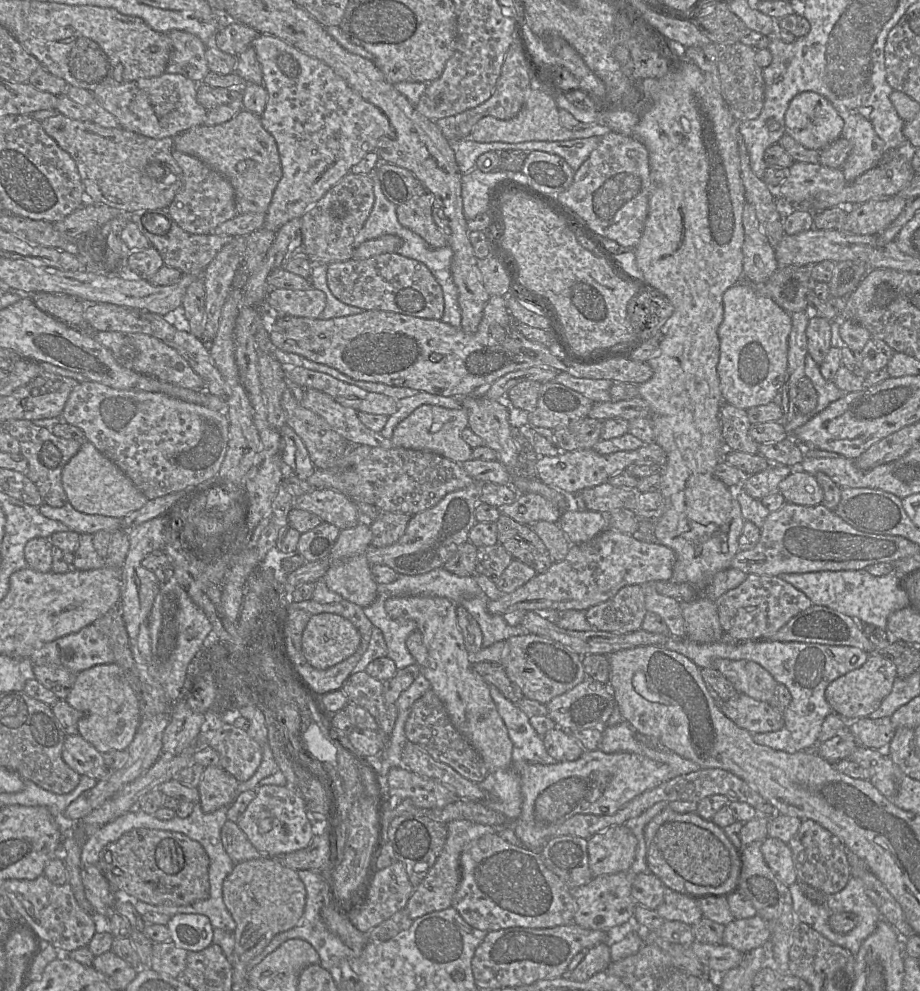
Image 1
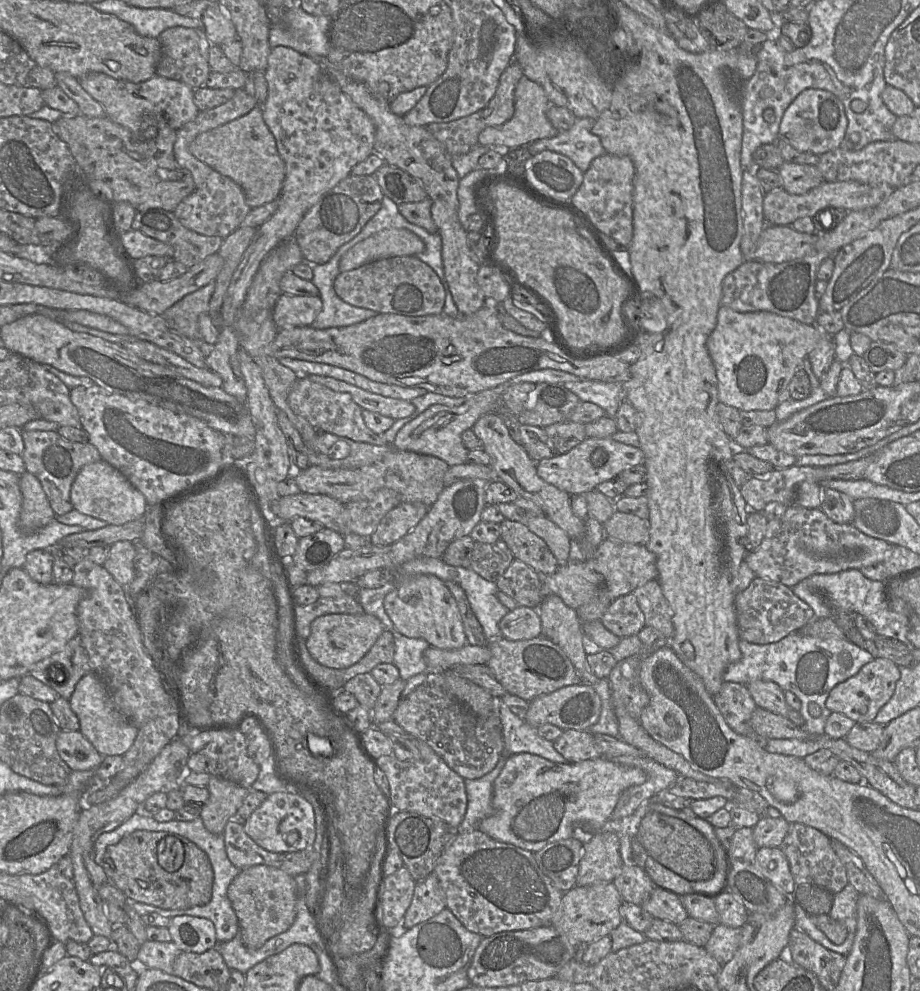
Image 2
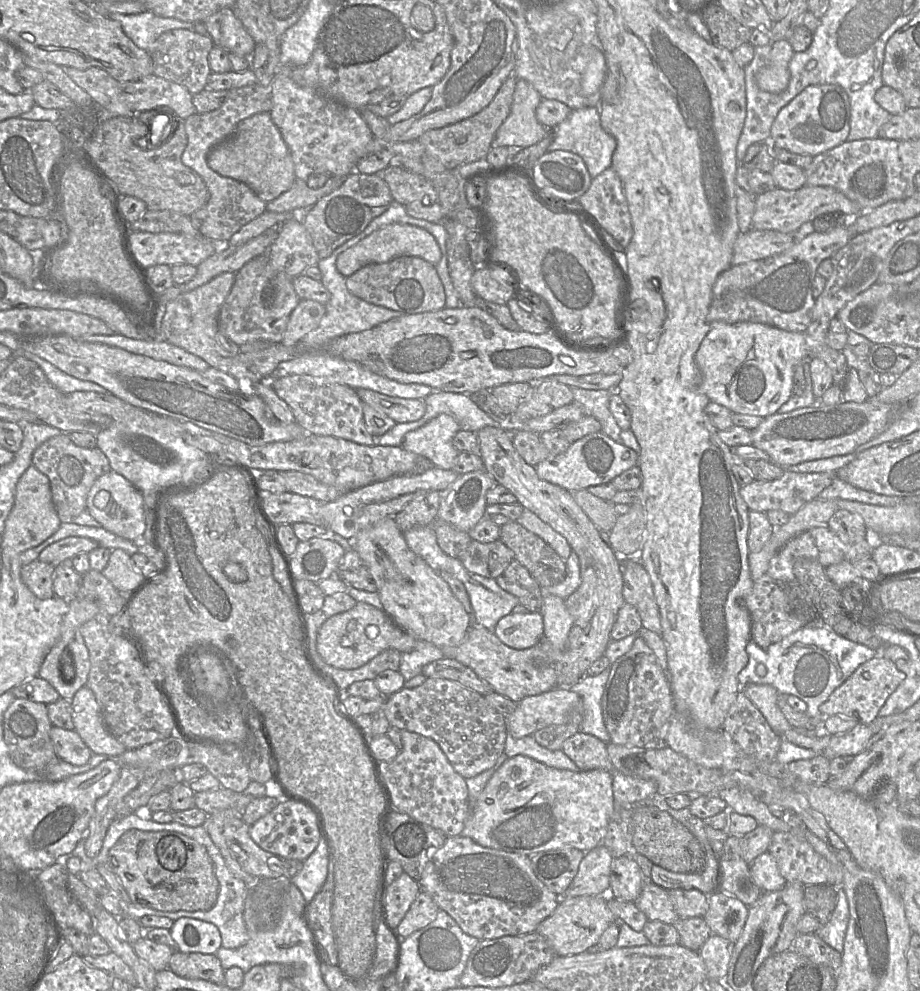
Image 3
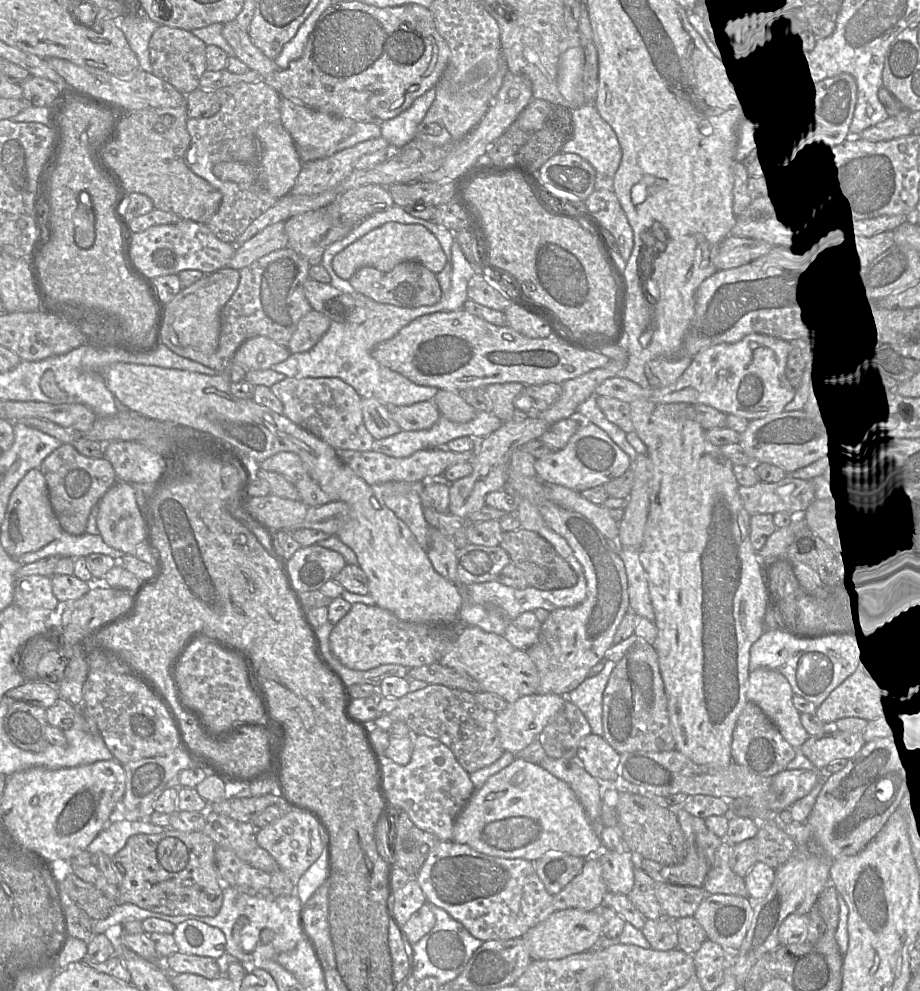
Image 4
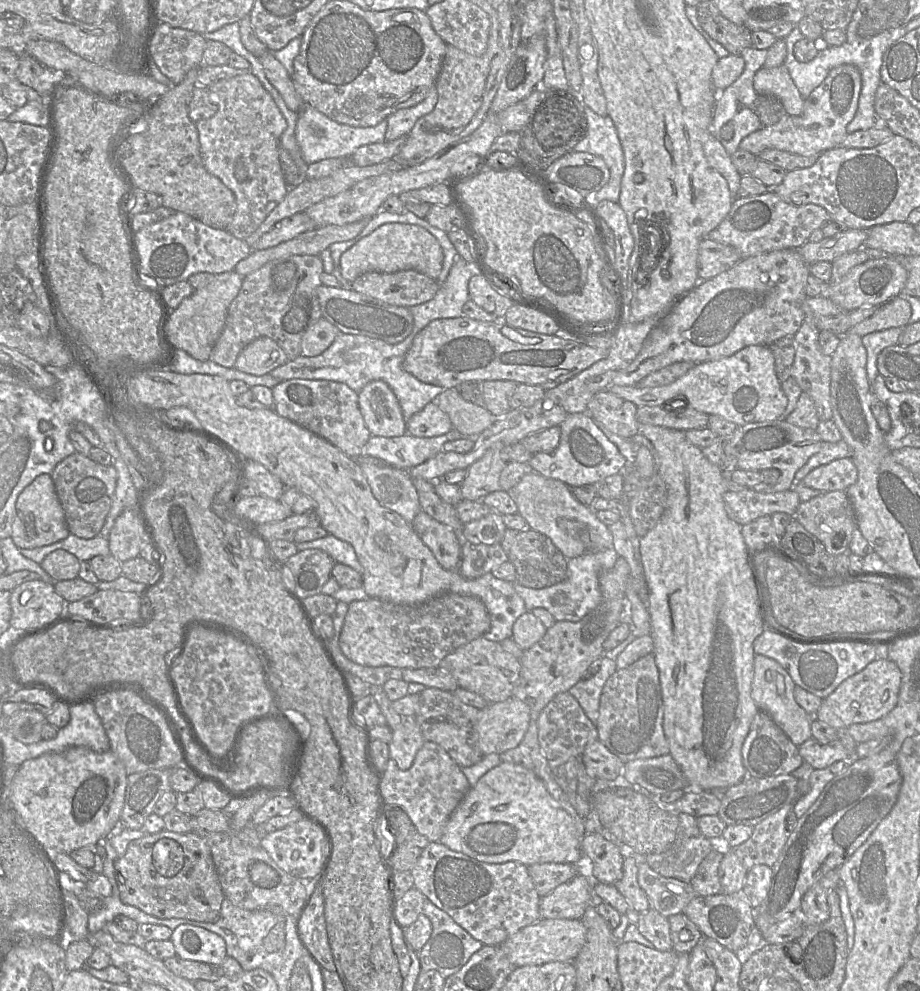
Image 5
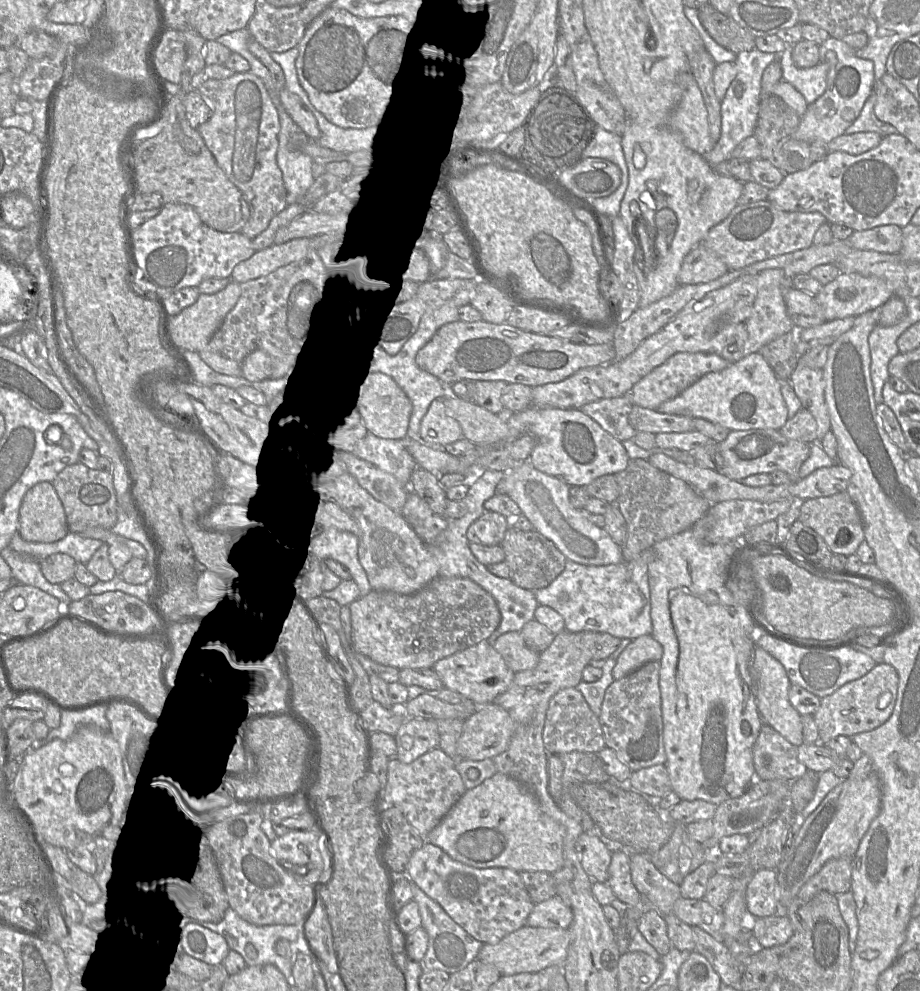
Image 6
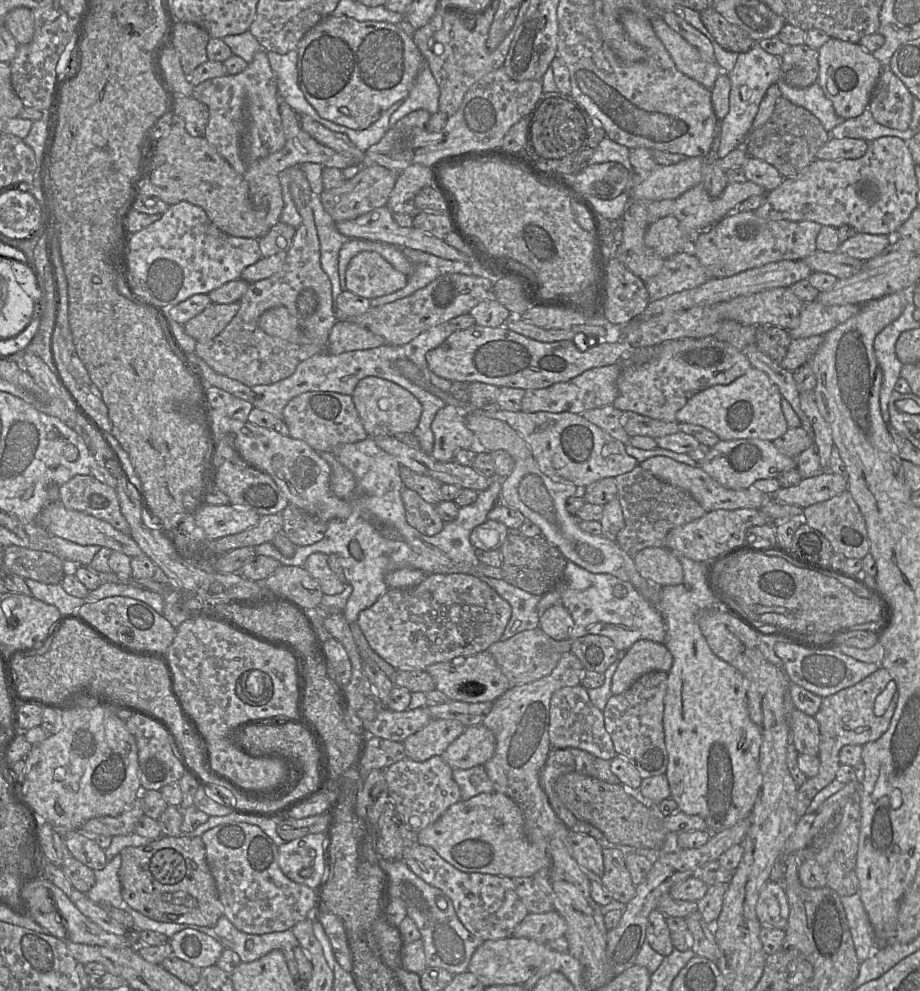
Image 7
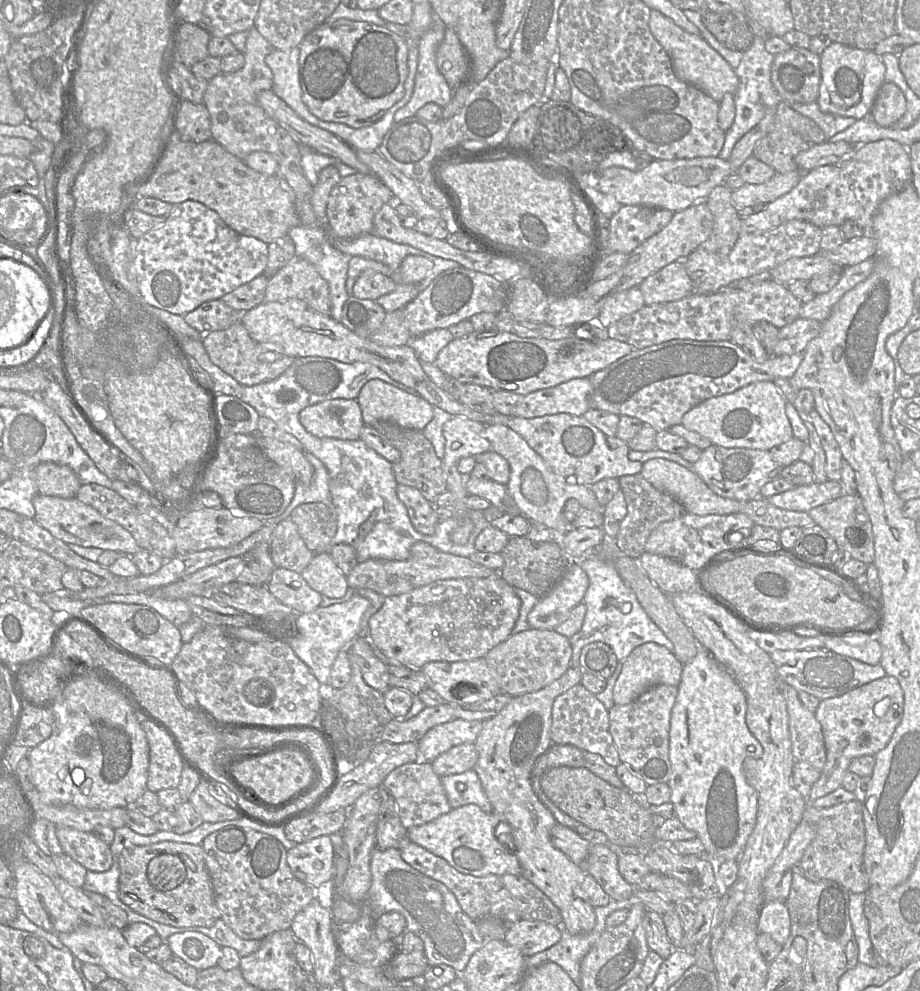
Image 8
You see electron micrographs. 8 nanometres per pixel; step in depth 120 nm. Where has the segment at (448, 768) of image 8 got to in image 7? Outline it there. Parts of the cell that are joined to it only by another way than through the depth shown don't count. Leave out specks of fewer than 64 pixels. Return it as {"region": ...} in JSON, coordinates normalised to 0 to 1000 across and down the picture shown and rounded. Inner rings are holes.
{"region":[[[526,732],[509,733],[482,759],[479,764],[491,776],[526,772],[537,761],[539,746]]]}

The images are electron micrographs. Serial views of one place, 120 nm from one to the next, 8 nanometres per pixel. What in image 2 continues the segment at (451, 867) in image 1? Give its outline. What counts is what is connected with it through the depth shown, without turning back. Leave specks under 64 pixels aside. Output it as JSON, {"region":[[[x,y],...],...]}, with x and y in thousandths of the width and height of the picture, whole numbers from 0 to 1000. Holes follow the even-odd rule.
{"region":[[[466,882],[462,887],[452,890],[447,911],[436,930],[438,937],[466,928],[485,916],[485,904],[475,884]]]}

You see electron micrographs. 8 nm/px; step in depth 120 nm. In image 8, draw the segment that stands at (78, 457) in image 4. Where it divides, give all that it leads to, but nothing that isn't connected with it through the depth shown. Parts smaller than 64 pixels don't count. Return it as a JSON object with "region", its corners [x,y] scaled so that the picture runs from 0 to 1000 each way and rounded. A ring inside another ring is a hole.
{"region":[[[104,487],[89,488],[82,503],[136,533],[153,554],[164,553],[167,522],[158,518],[161,516],[151,516],[124,494]]]}

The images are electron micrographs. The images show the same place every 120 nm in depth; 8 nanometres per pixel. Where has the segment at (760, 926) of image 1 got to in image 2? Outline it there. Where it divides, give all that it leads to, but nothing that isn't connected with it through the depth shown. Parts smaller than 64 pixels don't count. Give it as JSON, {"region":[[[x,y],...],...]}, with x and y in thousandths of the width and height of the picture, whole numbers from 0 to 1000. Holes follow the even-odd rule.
{"region":[[[782,931],[776,934],[774,943],[765,957],[786,975],[798,966],[805,946],[805,936],[795,936]]]}

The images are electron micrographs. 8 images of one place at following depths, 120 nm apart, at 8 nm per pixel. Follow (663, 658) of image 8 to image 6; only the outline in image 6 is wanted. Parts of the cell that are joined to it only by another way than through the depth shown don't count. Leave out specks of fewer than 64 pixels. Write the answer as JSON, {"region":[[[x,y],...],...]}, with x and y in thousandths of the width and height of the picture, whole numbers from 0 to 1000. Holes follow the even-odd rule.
{"region":[[[708,641],[695,642],[672,663],[665,677],[666,685],[677,684],[704,668],[717,668],[720,662],[721,653]]]}

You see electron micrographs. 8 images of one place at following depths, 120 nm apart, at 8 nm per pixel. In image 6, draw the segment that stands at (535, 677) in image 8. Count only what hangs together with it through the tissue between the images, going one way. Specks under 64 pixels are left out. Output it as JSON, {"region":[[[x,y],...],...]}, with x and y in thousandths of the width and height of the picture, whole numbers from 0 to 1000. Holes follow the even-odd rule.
{"region":[[[565,638],[546,640],[536,653],[559,679],[579,675],[586,668],[586,659],[572,652]]]}

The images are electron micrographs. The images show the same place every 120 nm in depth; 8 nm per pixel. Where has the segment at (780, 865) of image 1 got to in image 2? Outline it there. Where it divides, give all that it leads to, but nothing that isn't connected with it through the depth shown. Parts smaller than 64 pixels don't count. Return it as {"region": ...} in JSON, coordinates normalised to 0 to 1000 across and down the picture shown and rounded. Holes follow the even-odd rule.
{"region":[[[847,855],[824,856],[822,869],[829,883],[847,898],[858,905],[863,902],[866,893],[859,880],[858,870]]]}

